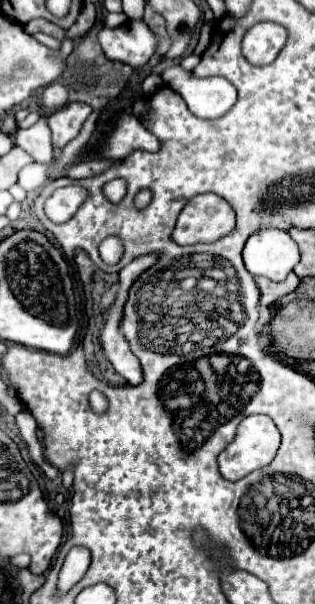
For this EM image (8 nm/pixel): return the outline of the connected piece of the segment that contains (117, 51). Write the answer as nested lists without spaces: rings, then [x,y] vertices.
[[[128,20],[114,30],[102,28],[98,32],[98,42],[108,58],[116,58],[138,68],[144,66],[156,52],[158,36],[144,20]]]

